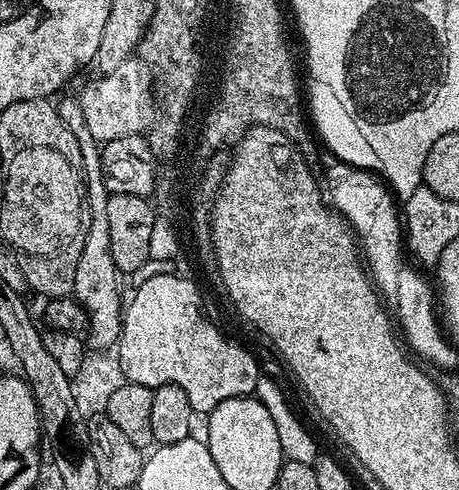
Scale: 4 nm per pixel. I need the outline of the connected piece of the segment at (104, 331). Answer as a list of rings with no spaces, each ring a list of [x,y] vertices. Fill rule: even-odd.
[[[79,97],[64,98],[58,102],[62,116],[62,124],[74,132],[74,140],[78,140],[78,148],[84,161],[84,188],[86,191],[87,218],[84,231],[86,240],[82,244],[82,256],[78,256],[78,269],[74,272],[74,288],[72,294],[80,304],[80,309],[88,313],[87,341],[97,350],[115,347],[120,340],[120,323],[122,321],[122,298],[120,302],[121,275],[114,264],[114,256],[110,256],[110,223],[106,221],[106,204],[108,189],[102,176],[101,147],[90,136],[90,128],[86,128],[84,110],[80,107]]]

